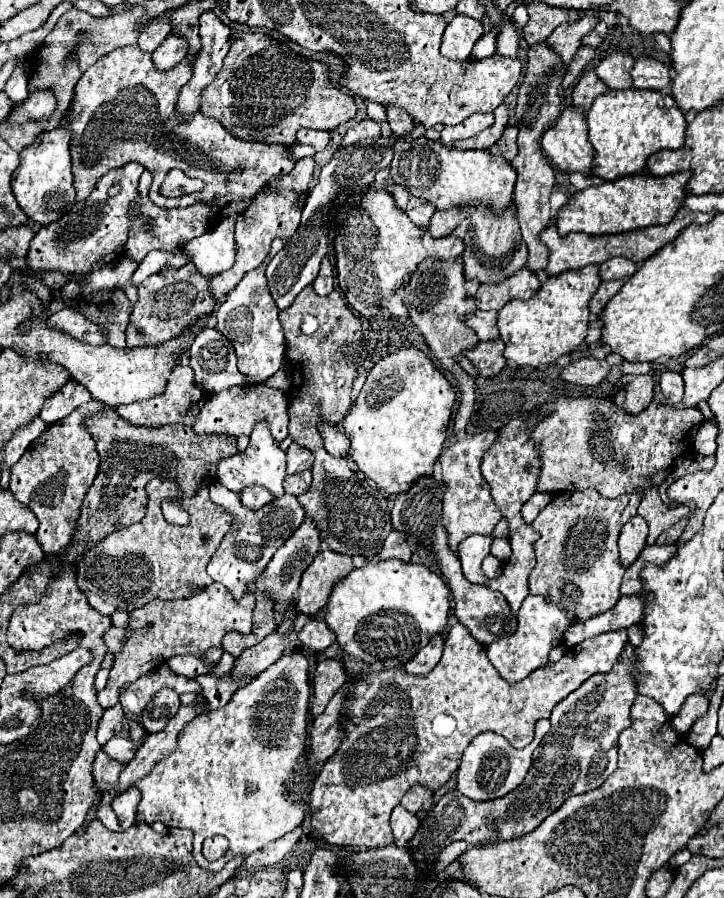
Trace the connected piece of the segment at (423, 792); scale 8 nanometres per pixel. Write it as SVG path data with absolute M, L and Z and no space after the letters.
M415 785L401 799L401 807L405 807L413 815L417 815L419 811L429 811L433 807L433 793L427 787Z

